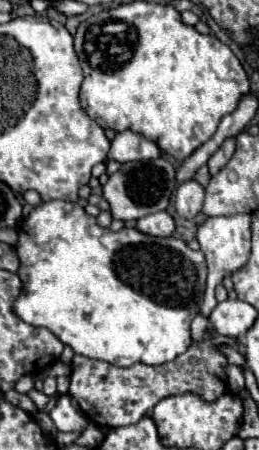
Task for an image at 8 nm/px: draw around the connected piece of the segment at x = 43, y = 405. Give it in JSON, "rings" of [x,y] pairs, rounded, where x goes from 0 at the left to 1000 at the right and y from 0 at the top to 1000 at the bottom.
{"rings":[[[120,864],[104,878],[112,878],[120,891],[143,900],[143,909],[151,909],[151,913],[174,913],[174,918],[197,913],[197,904],[212,900],[212,887],[220,887],[220,878],[212,878],[212,882],[181,882],[174,873],[135,869],[135,864]]]}

